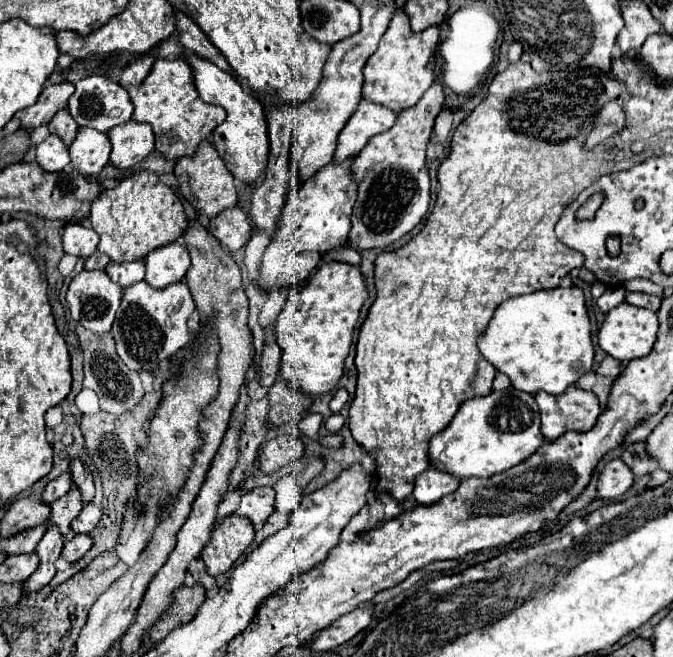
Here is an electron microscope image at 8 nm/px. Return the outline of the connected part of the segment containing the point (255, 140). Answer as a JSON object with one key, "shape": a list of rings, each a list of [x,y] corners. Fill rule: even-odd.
{"shape":[[[189,55],[185,59],[193,67],[195,87],[199,91],[199,97],[205,99],[205,103],[221,105],[227,111],[227,119],[213,131],[213,143],[217,151],[221,151],[221,157],[227,169],[233,173],[235,179],[243,183],[255,185],[263,181],[267,173],[267,163],[269,163],[269,135],[267,135],[263,105],[259,103],[257,97],[243,91],[243,87],[235,81],[231,73],[219,69],[215,63],[207,59],[199,59],[197,55]]]}

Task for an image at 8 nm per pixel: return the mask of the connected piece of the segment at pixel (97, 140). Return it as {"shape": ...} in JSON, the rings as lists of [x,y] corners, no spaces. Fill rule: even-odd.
{"shape":[[[79,127],[75,141],[69,145],[69,153],[71,153],[71,163],[83,175],[95,177],[109,163],[111,143],[105,133],[89,127]]]}

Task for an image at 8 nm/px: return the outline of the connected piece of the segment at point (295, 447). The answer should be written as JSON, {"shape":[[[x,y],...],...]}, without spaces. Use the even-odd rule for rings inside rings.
{"shape":[[[281,435],[263,447],[259,459],[261,459],[261,473],[273,473],[293,459],[301,457],[305,451],[305,443],[295,435]]]}

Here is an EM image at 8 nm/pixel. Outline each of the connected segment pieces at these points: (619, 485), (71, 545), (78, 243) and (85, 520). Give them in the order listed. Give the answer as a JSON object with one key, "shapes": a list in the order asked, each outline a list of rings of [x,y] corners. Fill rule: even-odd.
{"shapes":[[[[613,459],[605,465],[605,469],[599,475],[597,493],[603,499],[615,499],[633,485],[633,479],[633,471],[621,459]]],[[[75,535],[71,541],[65,543],[63,547],[63,557],[69,561],[69,563],[75,563],[77,559],[81,559],[93,545],[93,539],[89,535]]],[[[67,223],[65,233],[63,233],[63,249],[65,253],[77,255],[87,259],[99,243],[99,235],[95,229],[85,227],[81,223]]],[[[87,503],[87,505],[83,507],[83,511],[73,519],[71,529],[73,529],[75,533],[91,533],[93,527],[99,523],[101,515],[103,515],[103,513],[101,513],[101,507],[97,507],[97,505],[93,505],[93,503]]]]}

